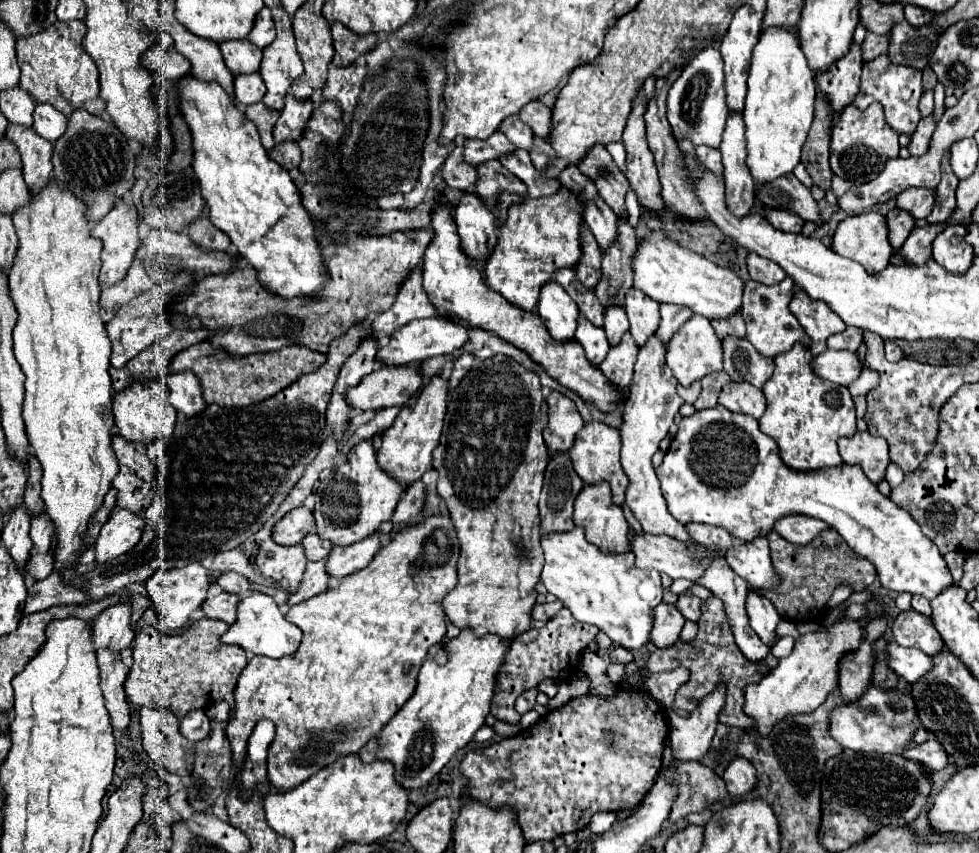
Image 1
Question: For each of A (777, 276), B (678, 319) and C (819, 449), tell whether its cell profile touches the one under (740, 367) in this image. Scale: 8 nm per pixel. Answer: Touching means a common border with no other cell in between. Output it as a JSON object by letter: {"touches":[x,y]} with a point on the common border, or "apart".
{"A":"apart","B":"apart","C":{"touches":[771,374]}}

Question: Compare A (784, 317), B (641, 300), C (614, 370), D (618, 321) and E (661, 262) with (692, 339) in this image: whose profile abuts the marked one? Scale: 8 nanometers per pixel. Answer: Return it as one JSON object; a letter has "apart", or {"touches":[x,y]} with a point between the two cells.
{"A":"apart","B":"apart","C":"apart","D":"apart","E":{"touches":[702,316]}}

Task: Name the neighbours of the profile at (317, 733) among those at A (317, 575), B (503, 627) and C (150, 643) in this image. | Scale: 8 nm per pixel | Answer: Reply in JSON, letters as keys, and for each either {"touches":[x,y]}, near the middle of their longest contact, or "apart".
{"A":{"touches":[307,599]},"B":{"touches":[456,568]},"C":{"touches":[238,677]}}

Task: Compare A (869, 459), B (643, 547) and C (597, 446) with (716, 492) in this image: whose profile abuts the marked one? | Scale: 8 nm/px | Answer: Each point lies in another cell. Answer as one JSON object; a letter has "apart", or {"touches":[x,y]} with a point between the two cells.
{"A":{"touches":[862,471]},"B":"apart","C":"apart"}

